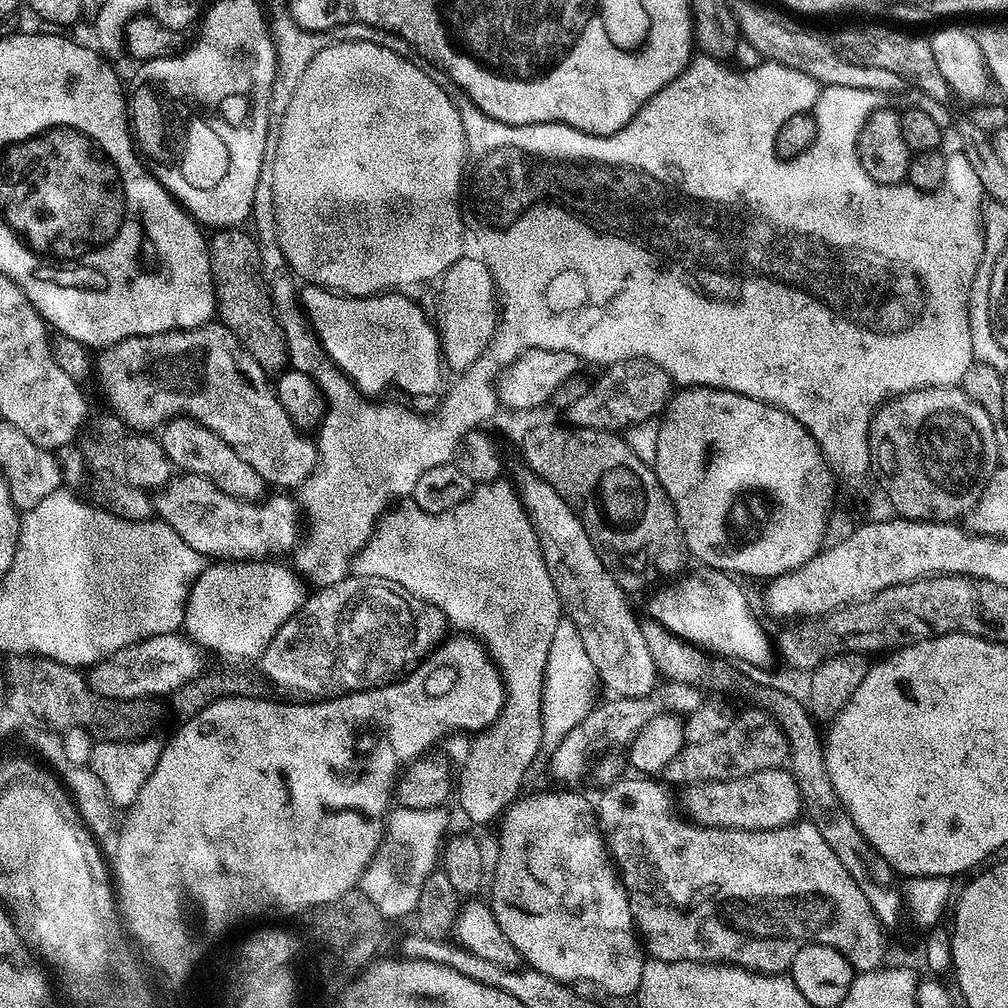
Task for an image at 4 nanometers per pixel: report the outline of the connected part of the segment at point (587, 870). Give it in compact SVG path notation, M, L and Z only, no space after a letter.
M564 790L568 792L540 792L537 796L525 795L517 799L516 803L504 813L502 820L504 833L500 836L500 865L497 866L496 888L502 895L508 896L508 908L495 909L498 918L498 926L502 926L502 934L514 942L514 950L518 950L521 961L533 972L541 972L555 980L561 980L564 984L575 985L582 980L593 980L602 986L605 993L611 996L632 996L639 993L642 986L642 972L646 963L646 949L640 939L636 927L636 916L632 913L632 902L628 897L628 891L624 888L624 881L620 879L616 871L615 863L604 843L604 833L600 831L597 813L594 804L584 796L579 796L576 790Z

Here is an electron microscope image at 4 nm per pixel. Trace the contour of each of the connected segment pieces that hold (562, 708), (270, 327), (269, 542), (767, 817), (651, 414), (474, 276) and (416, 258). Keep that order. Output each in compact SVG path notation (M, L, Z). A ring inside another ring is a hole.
M562 620L554 632L547 659L544 675L544 690L542 704L543 742L541 751L554 754L560 745L588 716L595 705L594 690L598 688L599 677L594 670L594 664L586 653L582 636L569 620ZM548 752L548 753L547 753Z
M243 227L221 228L211 233L208 240L210 270L216 291L216 311L219 323L224 324L240 340L240 345L269 374L280 374L289 367L288 347L284 332L276 321L276 309L264 282L260 265L260 248L255 235Z
M176 474L155 493L154 512L161 521L172 527L174 534L178 534L178 538L182 538L182 542L186 542L190 550L196 550L206 558L244 558L240 556L264 558L267 557L264 556L267 552L288 551L295 546L296 539L299 536L301 539L302 536L302 512L297 501L293 497L291 500L288 497L291 495L288 494L272 495L276 496L269 495L263 502L242 500L239 496L231 496L218 490L218 486L214 486L201 476Z
M783 767L771 768L758 773L757 776L689 784L683 792L683 811L687 819L704 824L707 828L733 828L747 832L786 828L797 823L801 819L800 811L805 811L806 808L796 777Z
M619 360L617 364L609 364L603 369L604 372L589 387L586 394L582 394L582 398L578 398L578 402L574 402L567 408L567 423L573 428L593 428L599 432L619 433L626 430L631 424L637 424L643 420L650 420L659 417L664 409L668 407L668 401L674 395L674 382L666 374L666 370L662 370L652 360Z
M466 263L460 268L450 268L447 275L445 304L438 306L434 310L434 320L438 325L438 333L440 340L440 355L442 358L466 358L464 354L468 354L472 360L451 360L446 365L448 372L459 374L470 370L470 366L474 366L474 362L478 362L478 358L482 358L482 350L486 350L486 346L490 346L492 335L496 329L498 319L498 297L494 288L486 288L485 276L479 265L471 265Z
M365 40L335 43L314 54L302 78L298 78L294 98L290 98L290 106L286 106L286 114L280 123L278 142L270 152L270 179L274 186L274 222L278 222L278 246L282 246L282 254L286 254L292 275L305 285L326 288L342 296L374 296L374 290L378 290L378 296L382 296L388 294L388 286L410 285L414 280L422 286L422 278L436 276L444 264L448 265L446 256L432 256L432 178L440 178L440 210L444 214L456 212L456 184L463 152L460 132L462 118L447 91L439 88L435 79L427 76L415 64L415 59L407 60L406 57L392 48Z

